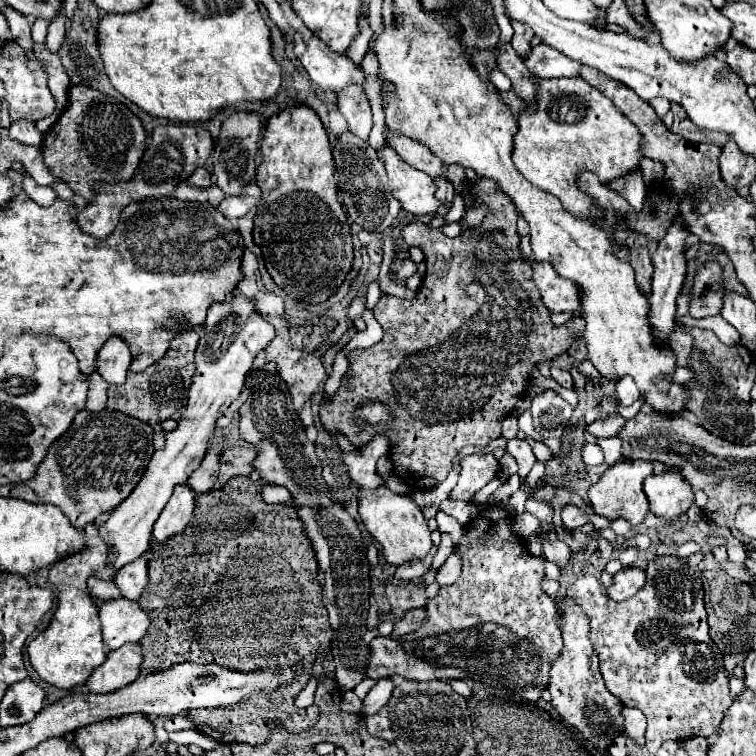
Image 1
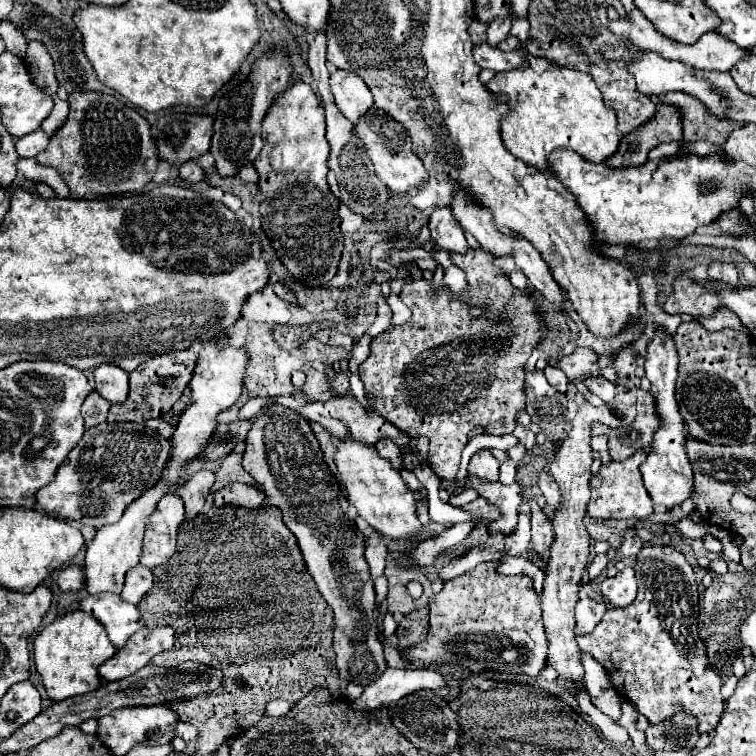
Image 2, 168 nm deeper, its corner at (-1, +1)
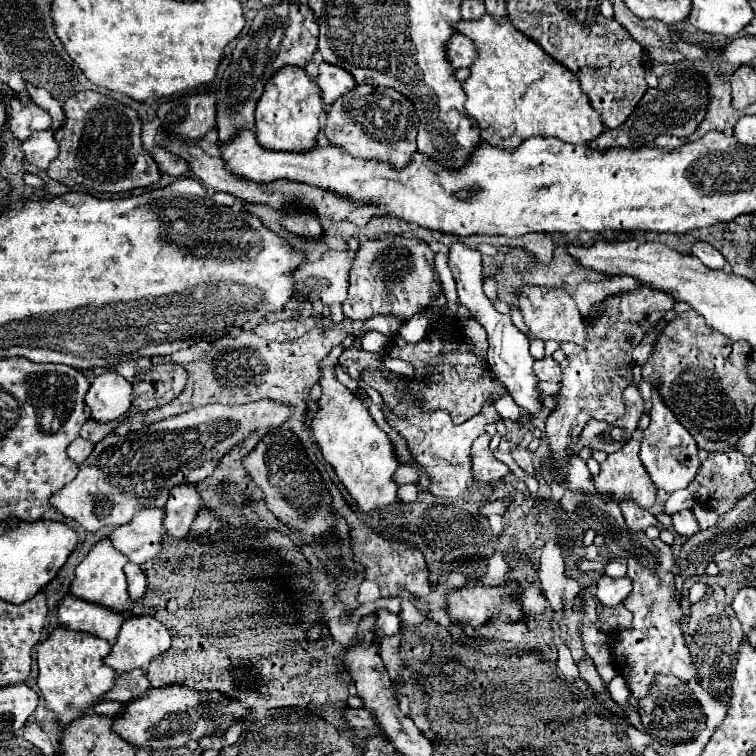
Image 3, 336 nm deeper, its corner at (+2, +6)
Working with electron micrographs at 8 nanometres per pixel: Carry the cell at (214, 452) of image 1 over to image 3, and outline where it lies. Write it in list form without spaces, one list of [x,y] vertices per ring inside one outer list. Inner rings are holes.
[[[175,487],[165,505],[163,527],[167,535],[183,539],[199,511],[199,491],[195,487]]]

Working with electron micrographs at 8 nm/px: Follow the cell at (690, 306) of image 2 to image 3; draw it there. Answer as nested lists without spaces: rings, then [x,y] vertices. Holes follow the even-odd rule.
[[[635,287],[633,291],[603,299],[595,305],[591,315],[583,319],[587,343],[579,355],[567,357],[561,377],[561,391],[555,395],[557,407],[545,425],[549,445],[557,457],[565,457],[565,451],[575,451],[577,435],[589,419],[613,423],[621,417],[621,411],[625,411],[621,395],[633,377],[631,351],[641,343],[649,325],[657,323],[673,305],[675,303],[667,295],[661,295],[661,291]]]

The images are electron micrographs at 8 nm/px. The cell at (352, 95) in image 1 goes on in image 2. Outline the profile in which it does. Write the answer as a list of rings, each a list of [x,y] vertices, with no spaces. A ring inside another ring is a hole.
[[[334,70],[330,74],[330,90],[338,110],[352,124],[358,124],[358,120],[374,106],[372,92],[354,70]]]

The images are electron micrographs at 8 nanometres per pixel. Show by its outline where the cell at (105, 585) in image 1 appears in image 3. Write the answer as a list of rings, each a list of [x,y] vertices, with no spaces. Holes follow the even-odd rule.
[[[107,537],[101,539],[97,545],[93,545],[89,555],[75,569],[75,579],[71,583],[71,595],[75,595],[77,599],[83,599],[83,601],[89,601],[89,603],[103,605],[117,613],[129,613],[127,609],[131,605],[131,599],[127,595],[127,583],[125,583],[125,573],[123,573],[125,563],[127,563],[125,555],[121,555],[109,543]]]

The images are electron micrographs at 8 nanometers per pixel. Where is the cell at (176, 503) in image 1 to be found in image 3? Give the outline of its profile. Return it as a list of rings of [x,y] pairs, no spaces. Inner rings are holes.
[[[163,509],[139,511],[131,523],[115,527],[109,533],[109,541],[131,563],[145,563],[161,551],[163,537]]]

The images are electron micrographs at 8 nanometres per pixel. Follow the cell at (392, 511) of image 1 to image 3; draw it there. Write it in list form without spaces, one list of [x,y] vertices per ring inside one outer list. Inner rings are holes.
[[[343,343],[333,347],[331,353],[321,361],[321,397],[317,401],[317,411],[313,413],[311,431],[323,459],[335,469],[339,481],[347,487],[351,497],[357,501],[363,513],[385,509],[387,505],[399,503],[397,485],[393,485],[393,471],[397,469],[397,459],[393,459],[393,443],[385,431],[377,427],[367,405],[357,399],[347,387],[337,381],[337,359],[343,353]]]

